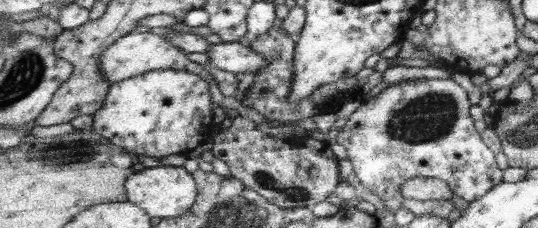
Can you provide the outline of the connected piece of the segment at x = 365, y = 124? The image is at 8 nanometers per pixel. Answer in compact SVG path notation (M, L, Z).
M407 80L389 85L378 95L362 101L362 105L338 131L336 142L347 150L347 158L354 166L360 187L366 187L380 197L384 206L392 212L403 206L401 185L415 177L443 180L457 196L469 203L475 202L491 192L492 188L504 183L504 170L497 166L495 152L483 142L479 130L475 130L478 122L471 116L471 106L473 102L469 99L468 90L455 80Z

